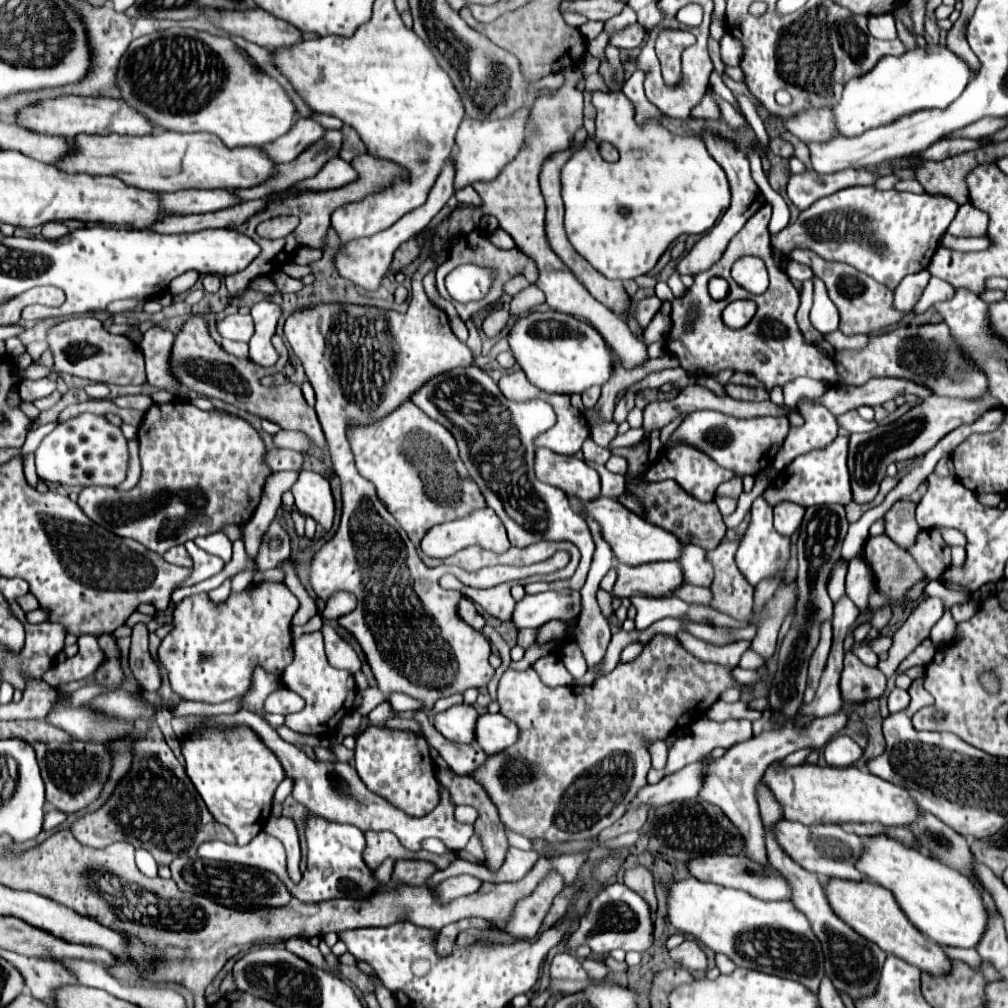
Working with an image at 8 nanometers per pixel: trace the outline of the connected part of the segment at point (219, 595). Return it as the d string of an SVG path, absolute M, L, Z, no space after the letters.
M226 579L218 589L214 589L214 591L210 591L208 593L208 597L210 597L210 601L212 603L224 603L226 599L228 599L228 595L230 595L230 579Z

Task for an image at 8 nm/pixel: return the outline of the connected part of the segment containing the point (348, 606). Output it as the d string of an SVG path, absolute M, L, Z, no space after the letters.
M338 591L326 601L324 617L338 619L340 615L350 613L354 607L358 607L358 599L354 595L350 595L350 591Z

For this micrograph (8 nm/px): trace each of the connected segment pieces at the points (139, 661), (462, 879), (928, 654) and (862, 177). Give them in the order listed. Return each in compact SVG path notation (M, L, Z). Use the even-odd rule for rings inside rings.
M144 623L134 625L130 647L130 669L144 691L158 691L162 685L160 667L148 651L148 629Z
M456 875L456 877L450 877L446 881L442 881L436 891L438 891L438 897L448 901L448 899L456 899L456 897L462 897L462 895L470 895L470 893L476 893L478 889L482 887L482 881L472 877L472 875Z
M924 639L902 663L900 663L900 667L898 667L898 675L902 675L902 673L906 673L906 669L910 669L910 667L918 667L918 665L926 665L928 663L928 659L932 659L932 655L934 655L934 651L936 651L936 647L934 647L934 643L930 641L930 639Z
M844 169L830 175L820 175L816 171L806 171L802 175L792 175L788 181L788 199L800 209L808 209L816 199L832 195L840 189L852 185L874 185L876 175L860 169Z

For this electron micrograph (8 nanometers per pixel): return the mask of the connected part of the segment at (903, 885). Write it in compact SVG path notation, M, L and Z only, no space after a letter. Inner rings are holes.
M884 835L864 839L864 855L856 867L868 875L870 881L890 889L910 923L938 945L976 949L982 941L988 929L990 911L980 889L952 867Z

